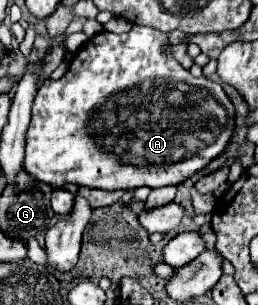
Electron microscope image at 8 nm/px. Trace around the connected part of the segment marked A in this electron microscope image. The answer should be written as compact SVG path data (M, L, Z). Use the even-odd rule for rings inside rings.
M134 25L128 33L122 33L122 35L114 35L114 33L104 29L102 33L88 39L80 47L80 51L74 55L74 59L70 61L68 71L58 81L54 81L54 79L44 81L38 95L36 95L36 101L32 107L32 123L30 123L28 135L26 135L24 171L30 177L34 177L42 183L48 183L52 187L64 187L66 183L76 183L76 185L104 189L104 191L134 189L134 187L142 187L142 185L156 189L156 187L178 185L178 183L186 181L190 175L194 175L196 171L206 167L216 155L220 155L224 151L230 135L232 135L232 129L234 129L234 105L226 97L220 83L216 83L208 77L192 77L190 71L186 71L174 59L168 59L160 53L162 45L170 45L168 35L162 31L156 31L152 27L142 27L142 25Z

